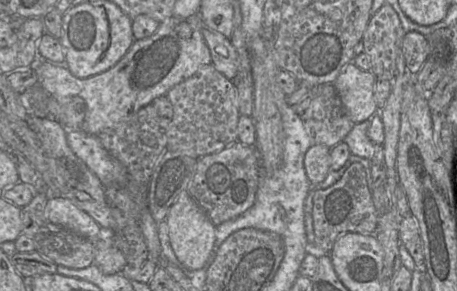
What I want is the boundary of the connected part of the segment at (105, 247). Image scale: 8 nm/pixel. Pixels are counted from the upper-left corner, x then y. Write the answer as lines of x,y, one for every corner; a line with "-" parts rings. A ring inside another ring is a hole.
100,230
100,237
94,242
94,264
107,275
121,273
126,265
124,253
114,244
113,230

